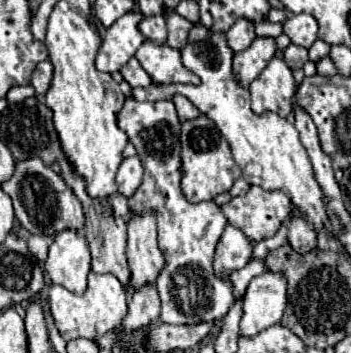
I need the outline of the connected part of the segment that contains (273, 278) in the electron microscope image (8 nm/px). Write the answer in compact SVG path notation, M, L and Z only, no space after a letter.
M266 269L262 275L254 277L252 283L248 285L244 299L242 299L242 321L240 321L240 333L246 337L252 337L256 333L260 333L262 329L268 329L270 325L278 325L282 319L286 307L286 279L284 273L274 273L270 269Z

